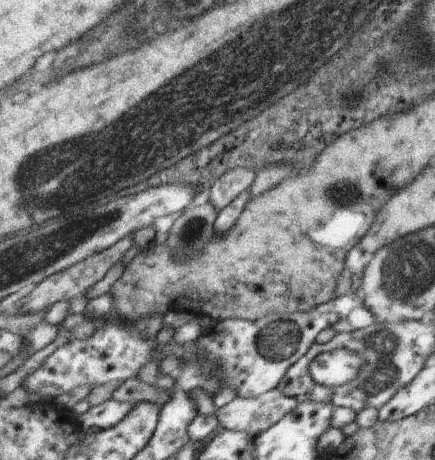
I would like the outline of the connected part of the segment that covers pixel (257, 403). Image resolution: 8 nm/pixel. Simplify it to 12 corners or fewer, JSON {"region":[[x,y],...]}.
{"region":[[275,388],[217,409],[220,428],[257,437],[297,400]]}

